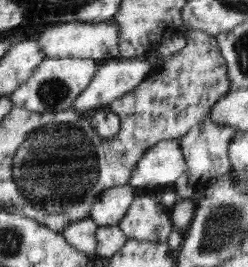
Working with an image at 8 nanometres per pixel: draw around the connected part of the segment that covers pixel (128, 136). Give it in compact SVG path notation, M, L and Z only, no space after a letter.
M188 29L185 36L186 46L184 46L184 48L174 52L172 56L164 63L160 64L159 67L154 67L154 69L150 71L150 75L146 75L143 84L134 87L134 89L128 91L124 96L114 99L110 106L107 107L107 110L111 110L120 117L120 130L114 138L108 138L106 144L104 144L104 138L102 138L102 142L98 140L98 144L96 144L96 166L94 166L94 172L98 174L98 180L94 180L94 186L90 186L90 190L82 196L82 202L78 202L78 204L66 208L62 214L50 214L50 212L37 210L22 196L22 200L20 200L22 206L16 209L16 213L36 220L40 225L45 225L48 229L52 229L53 232L61 233L65 228L68 228L70 224L90 218L93 204L96 203L103 191L128 184L129 180L133 178L133 172L136 170L138 162L144 158L145 152L148 151L150 147L168 139L180 139L188 131L192 130L193 127L196 127L204 122L204 120L208 119L208 114L210 114L210 110L213 110L213 106L220 99L225 98L228 91L232 90L230 87L229 69L221 54L217 36L210 36L209 33L202 32L201 29Z

